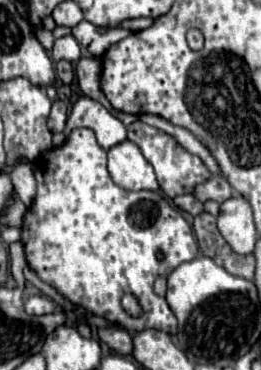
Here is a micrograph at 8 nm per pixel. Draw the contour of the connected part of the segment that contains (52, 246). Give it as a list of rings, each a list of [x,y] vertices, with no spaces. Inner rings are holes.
[[[87,128],[71,130],[61,146],[43,152],[33,162],[33,172],[37,180],[37,194],[25,214],[21,228],[21,240],[31,270],[35,270],[43,282],[65,294],[73,304],[83,306],[89,314],[101,316],[107,322],[123,326],[129,334],[147,328],[177,334],[177,318],[171,312],[167,300],[153,292],[153,282],[157,276],[165,276],[179,264],[199,256],[193,228],[187,224],[181,212],[173,208],[159,192],[127,192],[125,188],[117,186],[107,172],[107,152],[97,144],[95,134]],[[127,292],[141,300],[141,318],[131,318],[121,308],[121,298]]]

